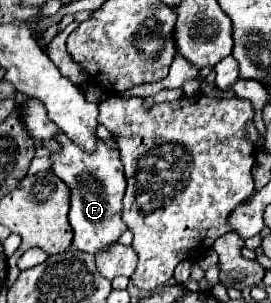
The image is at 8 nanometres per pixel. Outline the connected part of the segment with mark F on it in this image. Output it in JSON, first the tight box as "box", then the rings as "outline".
{"box":[51,133,127,255],"outline":[[[63,133],[57,135],[55,139],[61,143],[61,151],[51,153],[53,171],[71,189],[71,211],[69,211],[69,223],[73,227],[71,247],[97,255],[109,249],[111,245],[115,245],[121,233],[127,231],[127,225],[121,219],[125,177],[123,177],[117,147],[109,149],[107,143],[99,141],[95,153],[85,153],[83,149],[79,149],[79,145],[75,145]]]}

